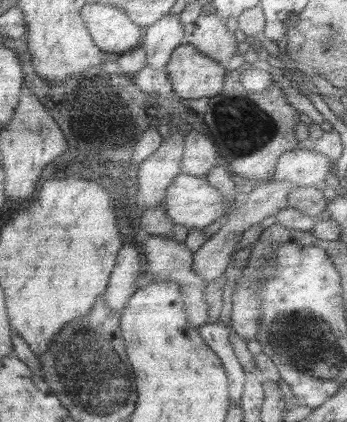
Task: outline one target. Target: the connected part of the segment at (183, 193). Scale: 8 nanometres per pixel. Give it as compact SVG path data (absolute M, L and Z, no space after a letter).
M177 174L167 186L162 205L170 222L185 229L203 229L223 216L223 198L208 184L206 178L196 178L188 174Z

